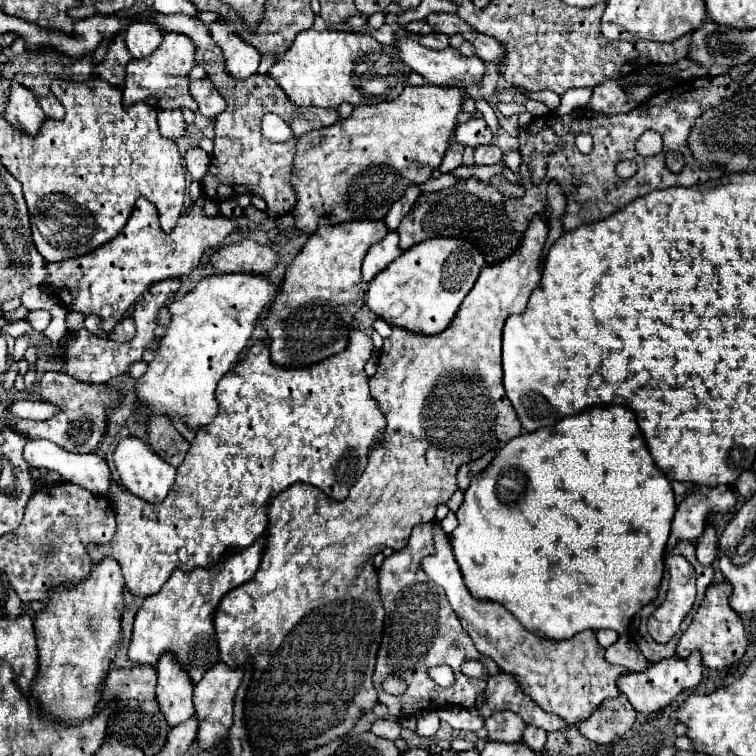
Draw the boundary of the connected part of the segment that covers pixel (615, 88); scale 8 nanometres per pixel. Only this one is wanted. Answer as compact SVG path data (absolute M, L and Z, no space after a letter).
M605 80L597 88L593 88L589 108L599 114L619 114L631 112L633 108L637 108L637 102L629 100L625 90L621 90L621 86L615 80Z

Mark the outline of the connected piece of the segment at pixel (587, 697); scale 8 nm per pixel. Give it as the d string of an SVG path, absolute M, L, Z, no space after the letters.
M439 522L433 524L435 554L423 558L425 574L435 584L443 586L451 608L473 638L477 650L483 656L495 660L499 670L503 670L505 674L513 674L519 688L531 700L535 700L537 706L541 706L549 714L563 718L569 728L575 728L579 722L589 718L605 698L613 698L619 694L615 680L621 674L627 674L627 670L605 660L605 649L597 642L593 630L585 630L571 640L549 640L525 630L525 626L501 604L473 598L461 578L461 570L453 558L447 534L443 532Z

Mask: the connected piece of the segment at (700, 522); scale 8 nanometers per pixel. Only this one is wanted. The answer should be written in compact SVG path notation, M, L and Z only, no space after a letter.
M697 486L675 512L671 526L671 540L697 540L703 534L709 512L735 510L735 492L729 486L717 486L713 490Z

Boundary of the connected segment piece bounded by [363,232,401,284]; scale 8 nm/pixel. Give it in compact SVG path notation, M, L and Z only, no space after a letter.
M389 232L381 242L369 248L363 260L363 282L369 284L379 272L383 272L401 254L397 232Z

